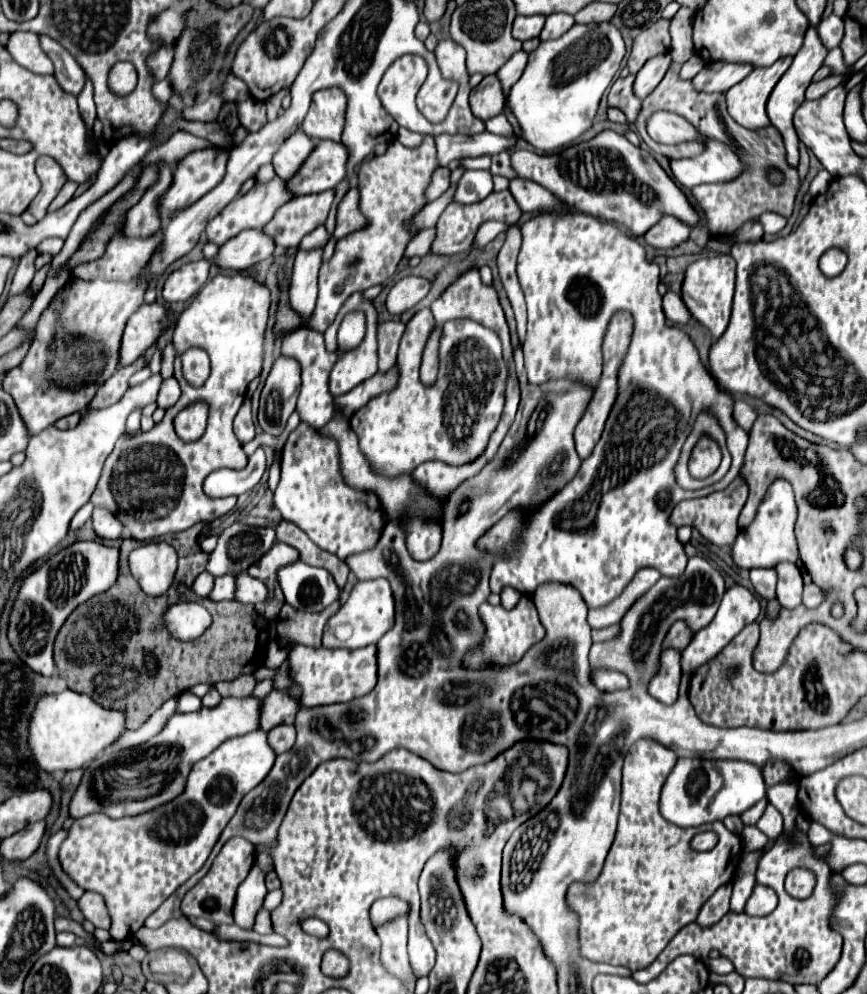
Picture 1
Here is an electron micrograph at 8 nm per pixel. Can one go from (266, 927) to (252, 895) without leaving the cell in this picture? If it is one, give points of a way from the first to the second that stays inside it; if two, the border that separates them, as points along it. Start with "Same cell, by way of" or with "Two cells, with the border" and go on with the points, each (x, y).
Two cells, with the border (252, 931), (254, 918), (256, 917), (258, 910), (260, 910), (260, 908), (262, 907)

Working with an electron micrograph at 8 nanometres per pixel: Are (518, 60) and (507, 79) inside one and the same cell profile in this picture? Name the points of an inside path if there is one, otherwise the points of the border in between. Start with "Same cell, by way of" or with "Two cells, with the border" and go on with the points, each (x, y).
Same cell, by way of (510, 70)

